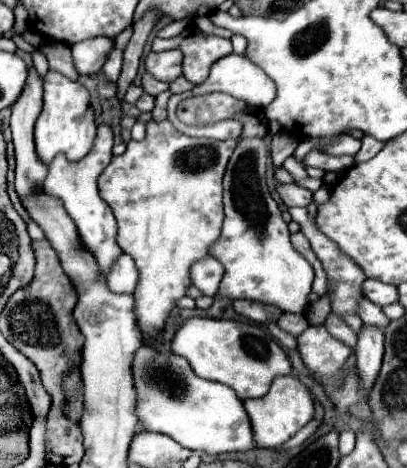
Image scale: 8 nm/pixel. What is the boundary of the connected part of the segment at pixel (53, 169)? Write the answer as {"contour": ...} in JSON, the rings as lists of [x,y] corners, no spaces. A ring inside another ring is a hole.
{"contour":[[[100,125],[96,139],[94,139],[94,145],[86,157],[82,157],[76,163],[70,163],[64,155],[56,155],[52,159],[52,163],[48,165],[48,175],[44,179],[44,189],[50,195],[56,195],[58,199],[64,201],[64,209],[68,211],[72,221],[76,223],[80,239],[84,241],[88,251],[94,253],[94,257],[98,259],[98,265],[102,267],[104,273],[110,269],[110,265],[122,253],[122,249],[116,243],[116,219],[108,204],[100,197],[97,183],[100,173],[112,161],[112,145],[114,145],[114,141],[112,141],[110,127]],[[74,217],[78,217],[78,219],[74,219]]]}

